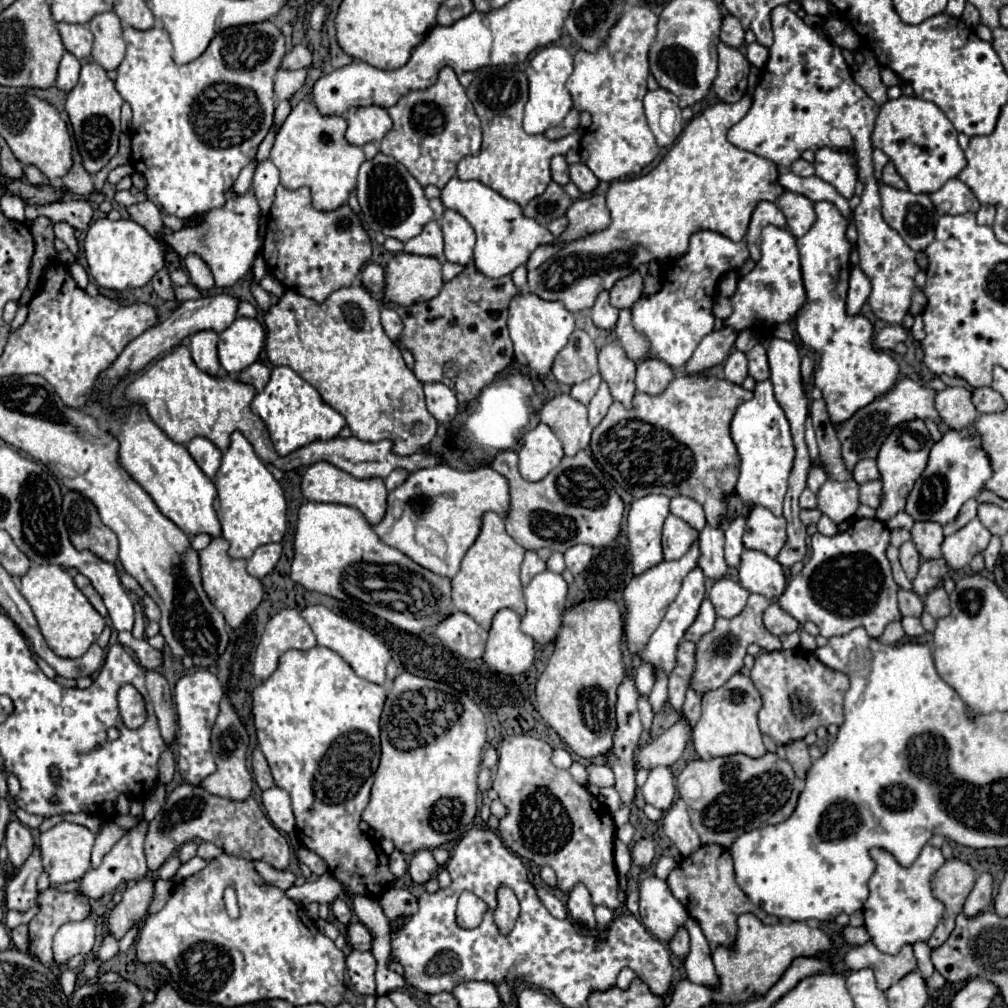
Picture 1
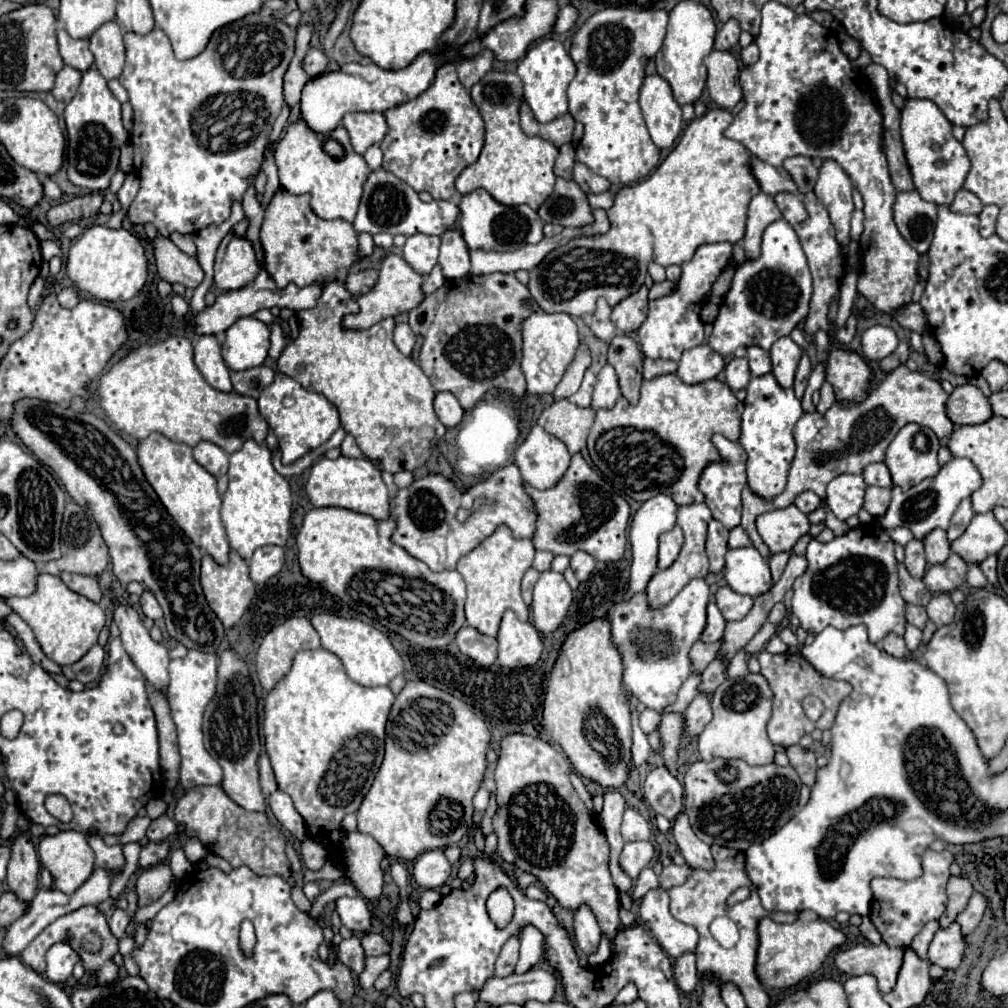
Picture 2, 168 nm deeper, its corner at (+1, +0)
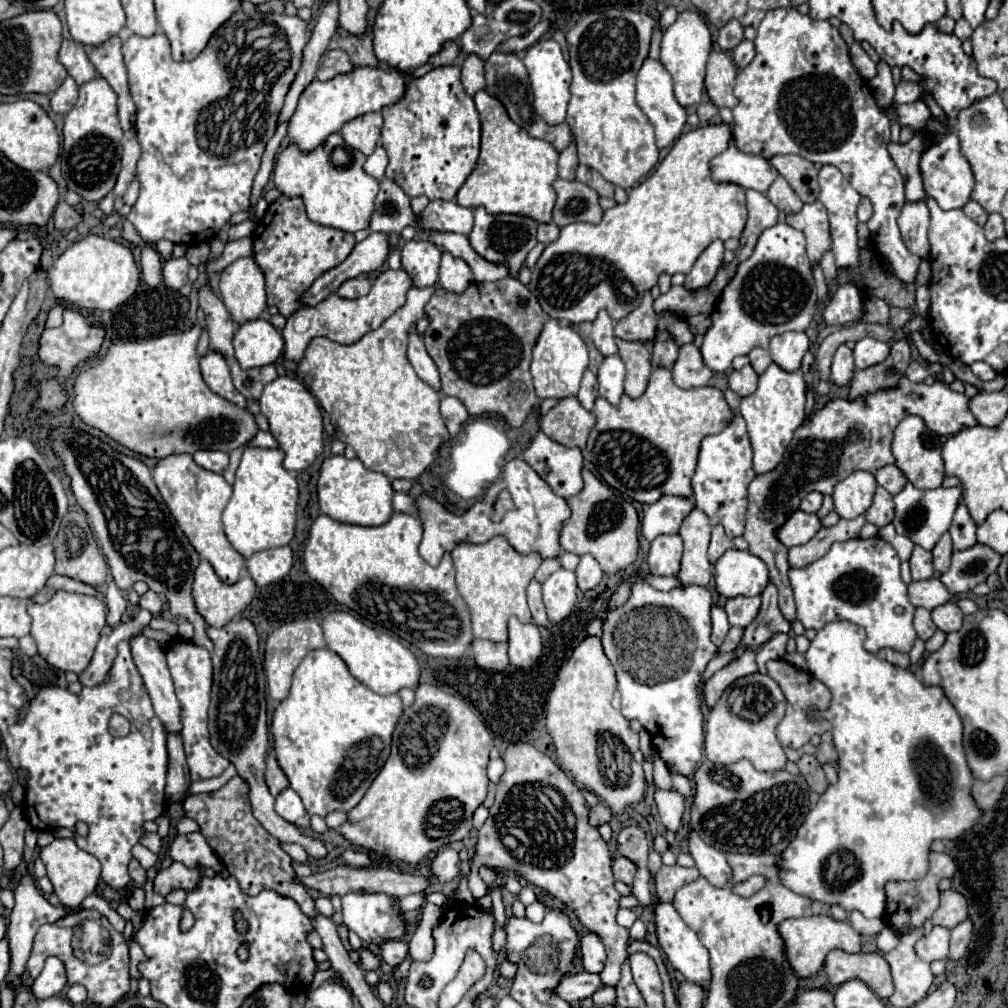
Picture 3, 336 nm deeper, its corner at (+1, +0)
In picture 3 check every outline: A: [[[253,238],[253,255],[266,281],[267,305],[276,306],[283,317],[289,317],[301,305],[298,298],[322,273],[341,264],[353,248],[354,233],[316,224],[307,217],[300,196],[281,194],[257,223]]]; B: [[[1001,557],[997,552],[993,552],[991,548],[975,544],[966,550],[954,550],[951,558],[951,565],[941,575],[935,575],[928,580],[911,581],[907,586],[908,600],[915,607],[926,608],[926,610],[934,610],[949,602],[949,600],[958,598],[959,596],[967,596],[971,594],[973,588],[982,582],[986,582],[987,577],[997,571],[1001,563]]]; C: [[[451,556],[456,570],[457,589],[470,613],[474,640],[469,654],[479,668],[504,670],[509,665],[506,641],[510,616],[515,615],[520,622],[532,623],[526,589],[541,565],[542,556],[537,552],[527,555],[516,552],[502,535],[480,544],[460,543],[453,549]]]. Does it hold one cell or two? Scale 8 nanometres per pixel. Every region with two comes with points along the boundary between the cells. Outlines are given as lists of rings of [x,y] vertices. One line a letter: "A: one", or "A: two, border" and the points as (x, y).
A: one
B: two, border (937, 575), (938, 579), (955, 597)
C: two, border (474, 639), (478, 637), (505, 642)

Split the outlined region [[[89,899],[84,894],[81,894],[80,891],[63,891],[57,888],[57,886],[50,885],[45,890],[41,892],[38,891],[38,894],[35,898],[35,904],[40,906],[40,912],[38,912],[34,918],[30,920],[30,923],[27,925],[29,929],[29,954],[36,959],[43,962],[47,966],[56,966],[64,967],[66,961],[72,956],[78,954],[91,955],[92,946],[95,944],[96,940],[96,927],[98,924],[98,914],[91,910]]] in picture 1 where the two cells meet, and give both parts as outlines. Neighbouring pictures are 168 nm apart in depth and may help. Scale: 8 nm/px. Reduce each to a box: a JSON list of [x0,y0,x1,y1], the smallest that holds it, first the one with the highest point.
[[27,885,91,966],[53,910,98,967]]

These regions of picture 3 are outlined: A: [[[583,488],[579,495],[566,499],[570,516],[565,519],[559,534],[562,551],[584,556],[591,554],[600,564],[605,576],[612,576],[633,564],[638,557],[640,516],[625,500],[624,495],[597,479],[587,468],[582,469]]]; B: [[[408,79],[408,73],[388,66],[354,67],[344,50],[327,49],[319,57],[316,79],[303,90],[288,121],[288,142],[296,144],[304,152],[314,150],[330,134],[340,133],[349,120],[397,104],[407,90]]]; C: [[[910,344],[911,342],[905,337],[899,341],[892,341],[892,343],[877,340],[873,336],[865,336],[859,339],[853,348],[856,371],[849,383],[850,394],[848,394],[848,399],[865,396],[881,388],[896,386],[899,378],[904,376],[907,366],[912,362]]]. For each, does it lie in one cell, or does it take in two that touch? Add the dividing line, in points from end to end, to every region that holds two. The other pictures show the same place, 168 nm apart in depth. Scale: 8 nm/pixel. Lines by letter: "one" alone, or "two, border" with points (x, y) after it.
A: one
B: two, border (354, 67), (343, 74), (338, 74), (325, 80), (316, 79)
C: two, border (891, 343), (890, 351), (879, 363), (856, 370)

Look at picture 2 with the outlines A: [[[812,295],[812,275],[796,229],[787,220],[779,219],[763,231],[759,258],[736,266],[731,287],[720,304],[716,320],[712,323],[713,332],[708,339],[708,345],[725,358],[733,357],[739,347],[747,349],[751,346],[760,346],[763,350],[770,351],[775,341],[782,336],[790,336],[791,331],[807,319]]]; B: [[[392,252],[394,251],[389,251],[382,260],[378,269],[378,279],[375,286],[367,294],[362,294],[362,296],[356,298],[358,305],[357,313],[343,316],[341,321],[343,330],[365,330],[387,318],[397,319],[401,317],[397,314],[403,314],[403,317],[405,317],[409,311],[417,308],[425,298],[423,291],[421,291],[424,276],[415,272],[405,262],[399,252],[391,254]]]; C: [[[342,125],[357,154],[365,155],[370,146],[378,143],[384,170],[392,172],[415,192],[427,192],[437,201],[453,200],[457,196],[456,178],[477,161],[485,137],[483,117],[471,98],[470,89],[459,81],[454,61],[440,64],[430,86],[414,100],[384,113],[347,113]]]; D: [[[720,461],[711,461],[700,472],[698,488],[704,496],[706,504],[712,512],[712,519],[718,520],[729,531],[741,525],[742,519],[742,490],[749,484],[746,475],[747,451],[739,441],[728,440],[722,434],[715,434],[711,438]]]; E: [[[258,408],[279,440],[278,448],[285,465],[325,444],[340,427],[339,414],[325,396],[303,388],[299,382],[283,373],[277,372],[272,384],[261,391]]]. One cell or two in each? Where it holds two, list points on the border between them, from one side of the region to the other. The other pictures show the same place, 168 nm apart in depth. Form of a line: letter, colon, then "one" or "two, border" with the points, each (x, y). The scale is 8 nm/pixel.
A: one
B: one
C: two, border (384, 113), (383, 117), (387, 130), (380, 143)
D: one
E: one

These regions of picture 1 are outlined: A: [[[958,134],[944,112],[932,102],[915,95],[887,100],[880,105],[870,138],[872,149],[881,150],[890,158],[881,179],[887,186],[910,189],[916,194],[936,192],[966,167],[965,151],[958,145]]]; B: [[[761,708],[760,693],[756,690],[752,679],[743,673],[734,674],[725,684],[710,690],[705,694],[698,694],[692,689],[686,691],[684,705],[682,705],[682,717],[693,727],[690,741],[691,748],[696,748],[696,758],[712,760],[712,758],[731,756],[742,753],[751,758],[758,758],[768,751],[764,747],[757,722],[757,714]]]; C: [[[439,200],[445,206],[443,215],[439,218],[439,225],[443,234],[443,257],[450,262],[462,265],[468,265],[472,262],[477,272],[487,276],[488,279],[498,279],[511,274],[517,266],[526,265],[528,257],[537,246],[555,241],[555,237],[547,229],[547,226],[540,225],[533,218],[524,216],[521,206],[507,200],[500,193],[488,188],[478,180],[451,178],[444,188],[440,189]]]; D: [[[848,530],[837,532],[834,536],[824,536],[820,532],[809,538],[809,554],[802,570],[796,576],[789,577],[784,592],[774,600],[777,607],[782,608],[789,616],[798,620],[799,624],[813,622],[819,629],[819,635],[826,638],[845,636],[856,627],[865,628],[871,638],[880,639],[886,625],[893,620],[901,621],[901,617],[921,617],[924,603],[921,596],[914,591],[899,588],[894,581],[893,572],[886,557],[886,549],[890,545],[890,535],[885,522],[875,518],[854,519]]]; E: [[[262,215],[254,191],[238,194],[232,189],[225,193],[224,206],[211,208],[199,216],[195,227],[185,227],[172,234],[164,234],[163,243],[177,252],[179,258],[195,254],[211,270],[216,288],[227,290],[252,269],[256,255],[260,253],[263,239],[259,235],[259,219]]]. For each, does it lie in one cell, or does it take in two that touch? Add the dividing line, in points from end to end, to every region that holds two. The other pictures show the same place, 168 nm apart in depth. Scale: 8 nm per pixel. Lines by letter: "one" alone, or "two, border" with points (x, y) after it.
A: two, border (889, 162), (904, 180), (907, 188)
B: two, border (702, 695), (700, 715), (692, 726)
C: two, border (445, 208), (455, 209), (473, 230), (472, 261)
D: two, border (899, 588), (896, 592), (896, 603), (901, 616)
E: one

